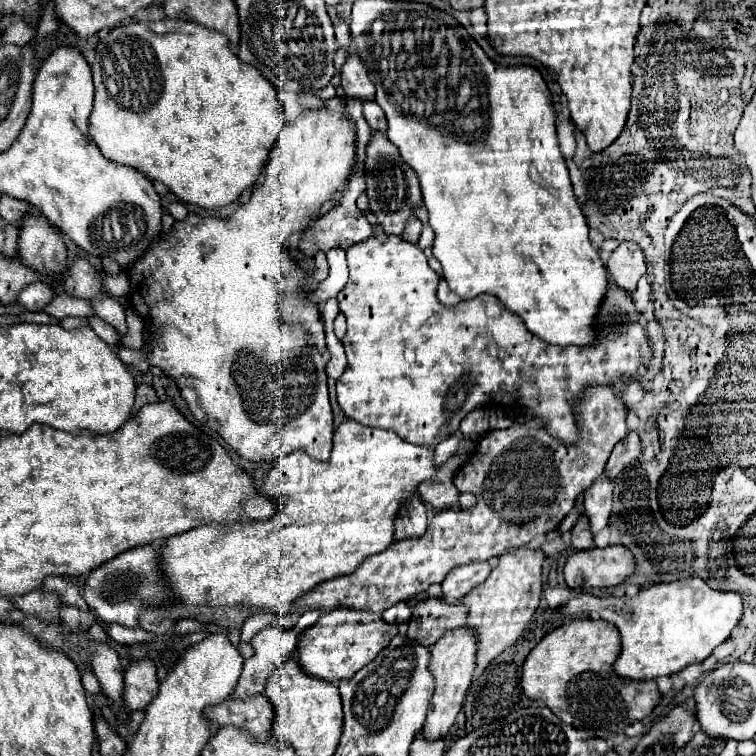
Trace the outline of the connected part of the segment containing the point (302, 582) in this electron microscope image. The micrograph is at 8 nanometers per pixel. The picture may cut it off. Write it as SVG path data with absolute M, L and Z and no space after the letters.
M351 418L343 420L335 430L333 452L327 462L317 462L305 450L295 450L281 458L267 474L261 492L279 500L279 510L271 518L249 520L245 524L211 522L165 540L161 548L163 570L179 604L171 610L145 612L139 618L141 628L155 634L167 634L179 618L193 614L201 606L247 604L261 610L269 608L279 616L285 616L291 602L315 588L319 582L349 574L363 562L363 558L383 552L393 542L395 516L399 508L405 500L413 498L419 484L431 480L435 472L433 448L405 442L391 430L367 428Z

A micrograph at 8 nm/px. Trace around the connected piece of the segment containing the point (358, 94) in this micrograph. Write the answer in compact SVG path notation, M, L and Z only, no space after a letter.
M351 54L341 68L341 86L345 90L345 98L369 102L375 100L375 86L367 76L363 62L357 54Z

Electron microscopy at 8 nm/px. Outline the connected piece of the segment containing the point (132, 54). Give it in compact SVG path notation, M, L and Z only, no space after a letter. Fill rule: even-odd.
M165 18L159 22L129 22L125 26L117 26L117 28L109 30L103 36L103 40L99 40L99 44L95 48L95 62L93 62L91 72L93 72L93 82L95 82L95 106L89 116L89 134L91 134L93 142L97 144L97 148L101 150L101 154L107 160L131 166L131 168L147 174L149 178L163 182L165 186L169 186L169 190L179 200L191 202L191 204L197 204L203 208L227 206L227 204L235 202L237 196L245 188L251 188L257 182L263 166L267 164L269 152L275 146L277 136L285 124L283 108L281 108L281 102L277 98L273 84L265 76L261 76L261 72L257 68L241 62L239 56L231 52L227 36L223 36L221 32L215 32L211 28L205 28L201 24L189 22L189 20Z

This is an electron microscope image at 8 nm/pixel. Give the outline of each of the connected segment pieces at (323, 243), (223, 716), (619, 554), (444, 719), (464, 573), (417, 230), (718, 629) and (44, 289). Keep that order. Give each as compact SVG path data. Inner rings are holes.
M353 168L353 174L351 174L351 180L349 180L349 184L347 184L347 188L345 188L345 192L343 192L343 196L335 202L335 206L327 212L327 214L323 214L313 226L309 226L305 232L303 232L303 236L301 236L301 240L299 240L299 250L303 250L305 254L309 254L309 256L313 256L317 250L329 250L329 248L335 248L335 246L339 246L339 248L349 248L349 246L353 246L353 244L357 244L357 242L363 242L363 240L367 240L369 236L371 236L371 224L363 218L363 214L359 212L359 208L355 206L355 200L357 200L357 196L361 194L365 190L365 178L363 178L363 168Z
M263 694L253 698L227 698L221 704L207 706L205 716L217 726L243 726L257 740L271 740L275 724L275 706Z
M623 544L577 550L567 558L565 582L571 588L607 588L625 582L635 572L635 556Z
M467 626L453 628L453 630L447 630L431 648L431 672L435 674L435 692L429 702L427 722L423 726L423 732L427 738L445 736L447 730L455 724L455 718L461 710L469 682L475 672L475 662L477 662L475 658L477 658L477 644L479 644L479 638L475 634L477 632Z
M471 562L467 566L453 568L447 574L447 578L441 582L443 584L443 596L451 602L463 598L471 588L479 586L489 572L491 572L489 562Z
M415 218L415 220L409 220L407 222L407 228L405 228L405 232L401 234L407 242L417 242L419 240L419 234L421 234L421 222Z
M691 576L673 584L647 588L635 598L599 598L585 594L565 602L561 612L567 617L588 612L601 620L613 622L621 634L621 654L613 662L613 670L619 672L621 678L653 680L677 674L689 664L703 662L713 648L729 638L729 632L737 626L743 614L743 604L739 594L713 590L701 578ZM625 606L635 606L635 616L627 612Z
M35 282L29 284L27 288L23 288L15 300L15 304L19 304L21 308L29 310L29 312L43 312L45 306L55 298L55 290L45 284L45 282Z

